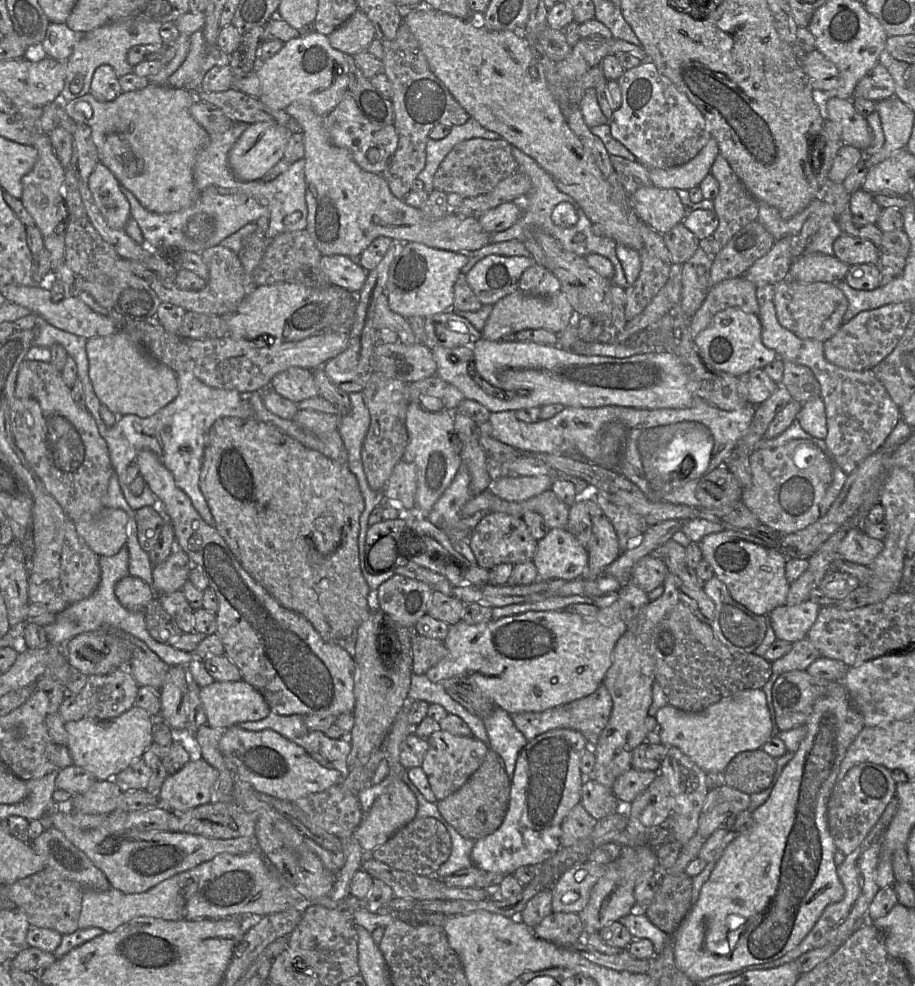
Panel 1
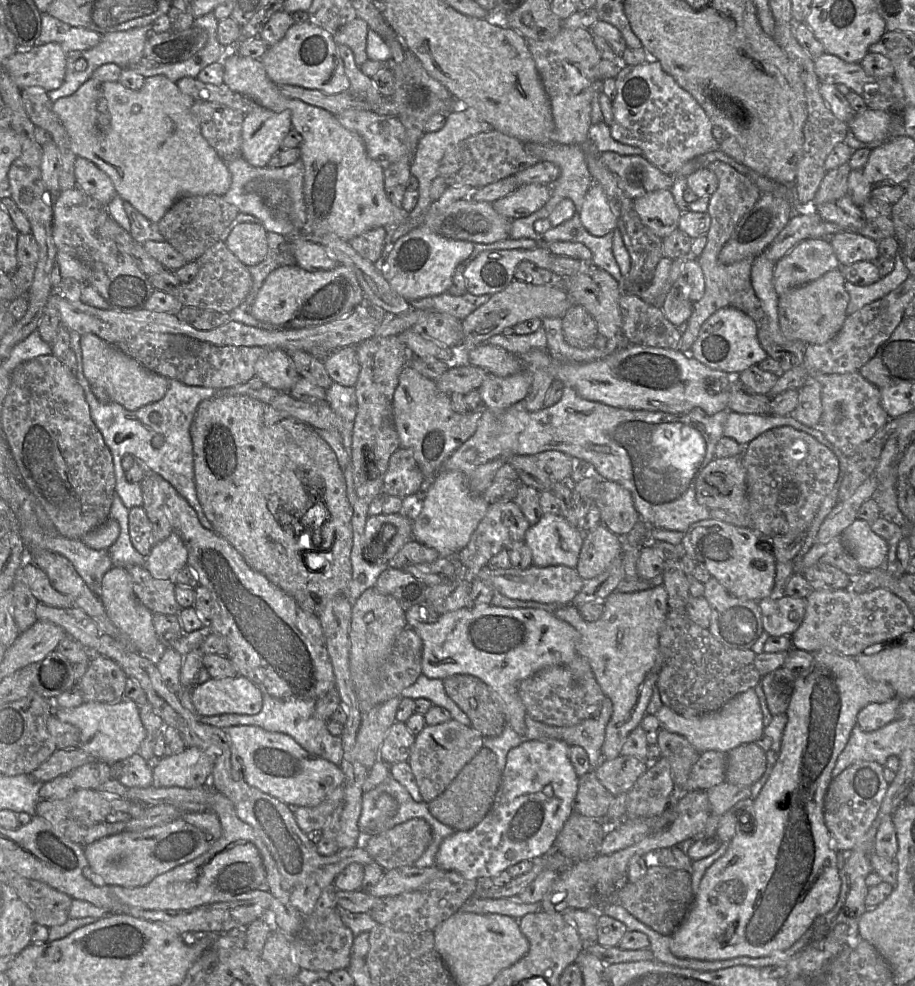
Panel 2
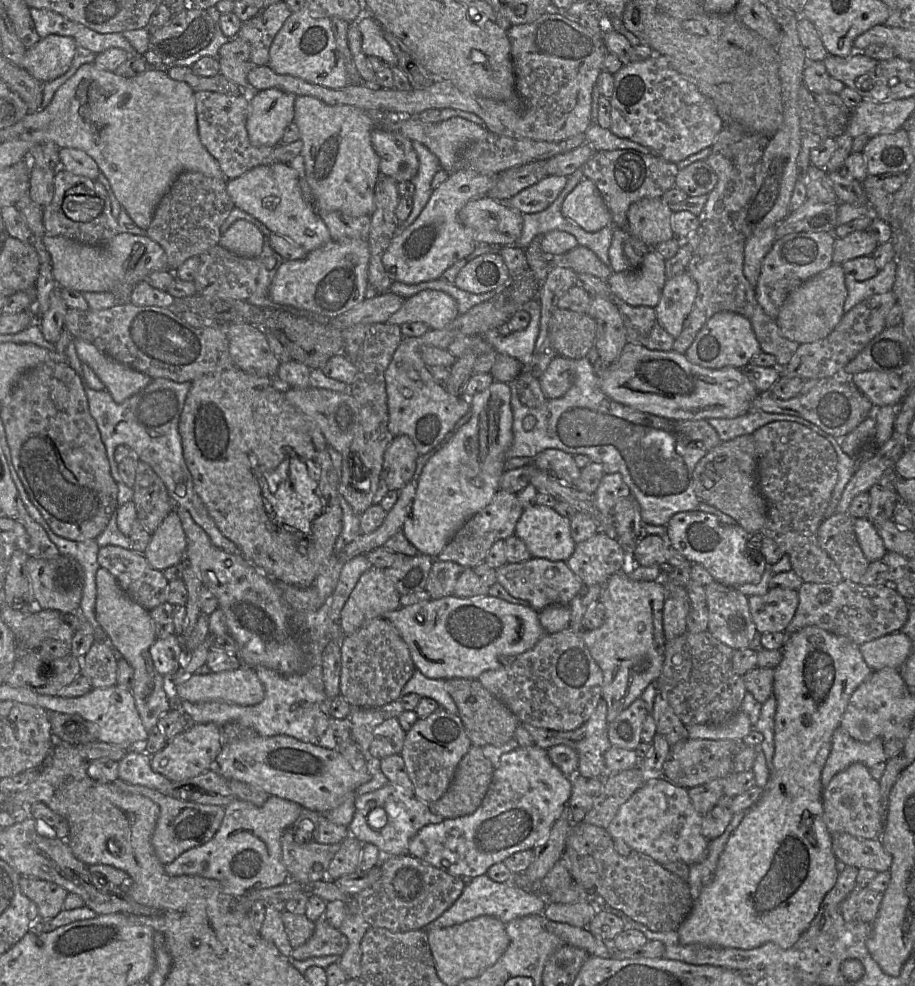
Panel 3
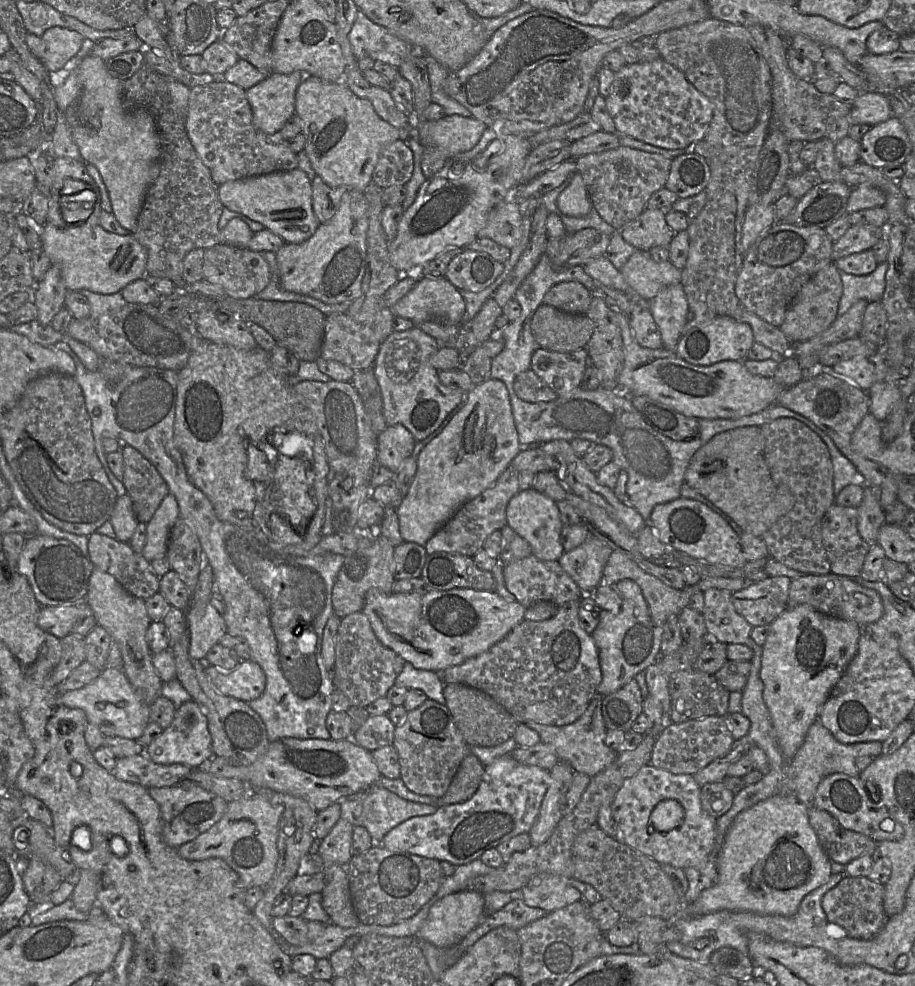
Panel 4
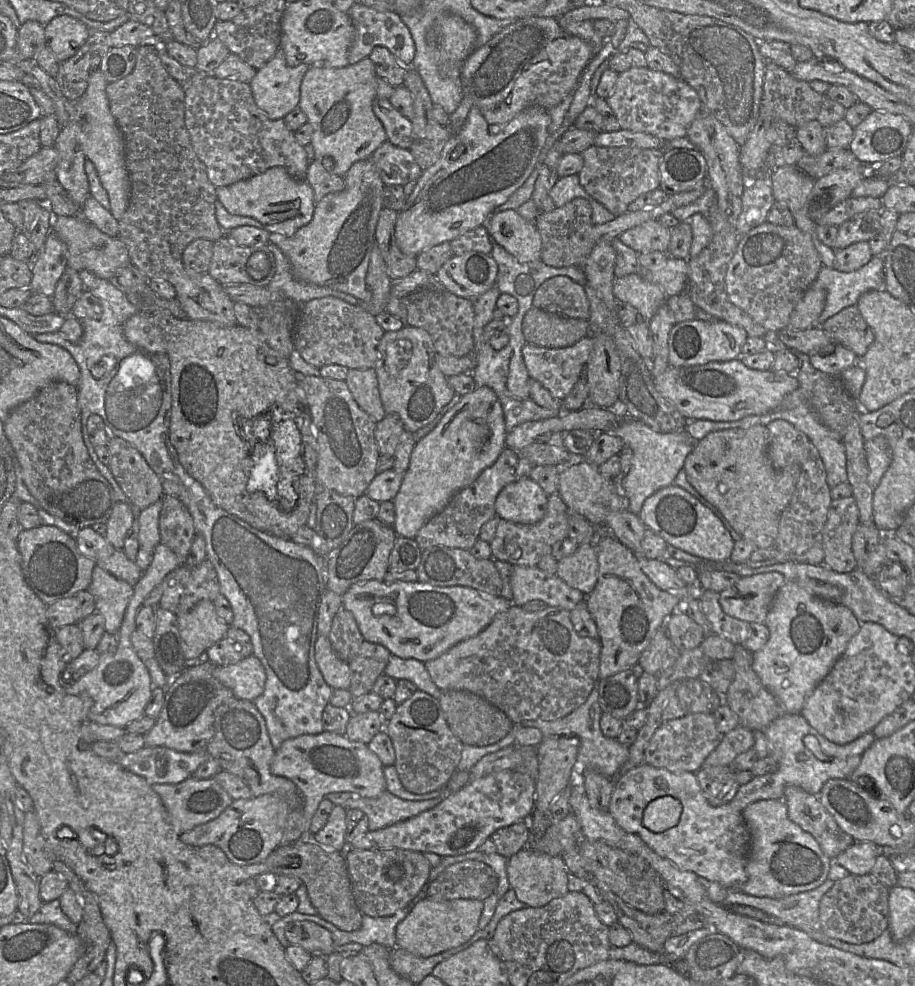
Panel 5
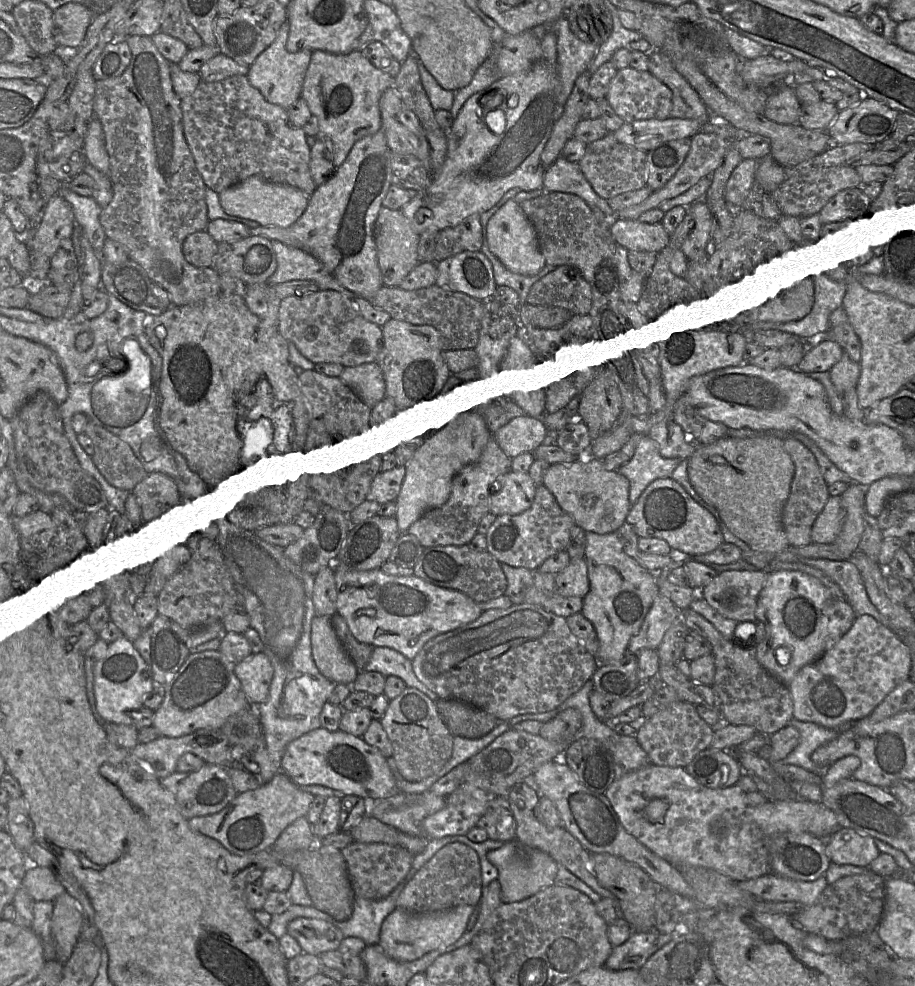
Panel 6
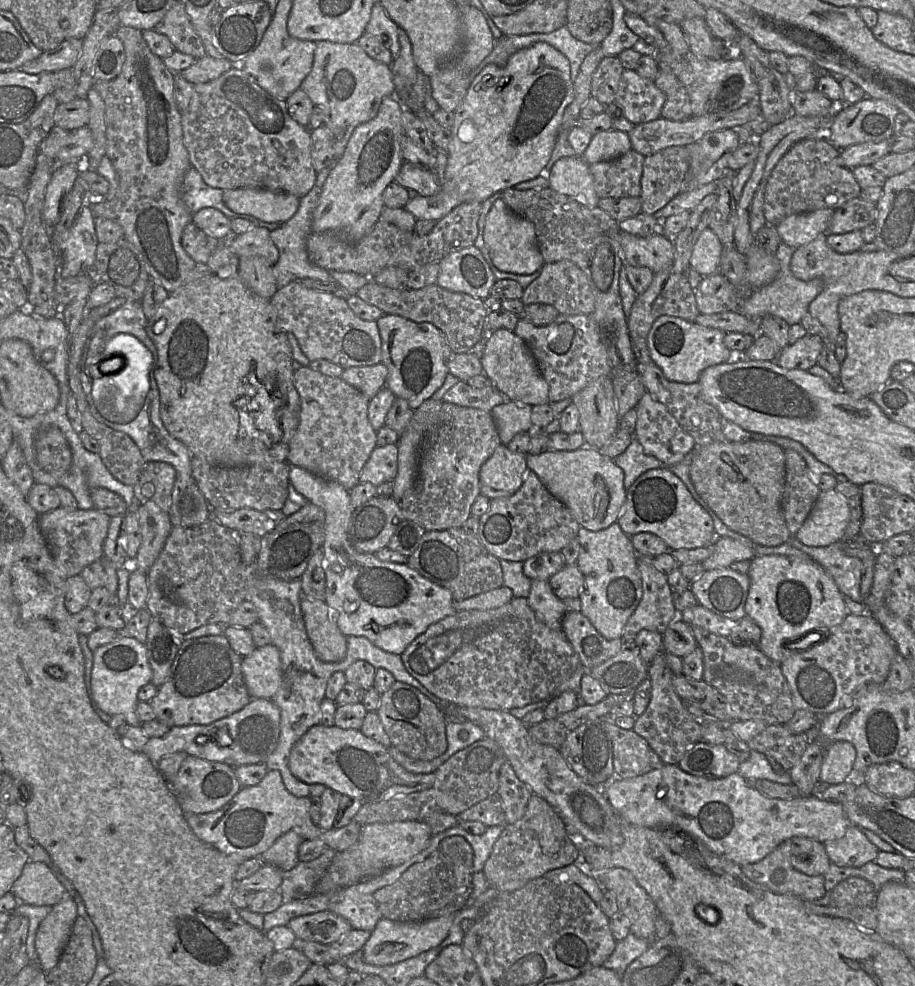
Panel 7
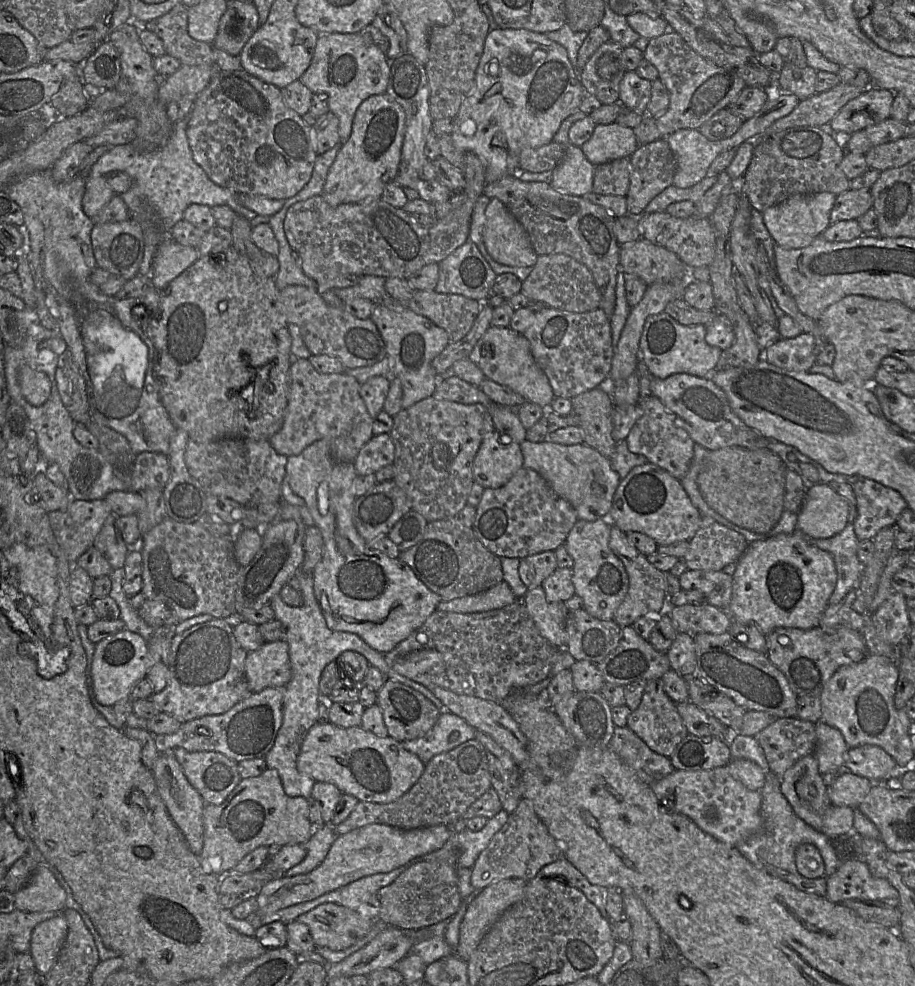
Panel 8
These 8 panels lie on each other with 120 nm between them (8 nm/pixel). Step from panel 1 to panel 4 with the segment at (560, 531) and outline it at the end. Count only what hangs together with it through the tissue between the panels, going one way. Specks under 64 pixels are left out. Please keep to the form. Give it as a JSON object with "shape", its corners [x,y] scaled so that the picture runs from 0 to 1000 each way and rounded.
{"shape":[[[583,494],[568,497],[557,506],[553,515],[553,524],[554,532],[579,552],[581,562],[588,567],[605,569],[616,561],[612,549],[615,530],[608,509],[601,504],[588,499]]]}

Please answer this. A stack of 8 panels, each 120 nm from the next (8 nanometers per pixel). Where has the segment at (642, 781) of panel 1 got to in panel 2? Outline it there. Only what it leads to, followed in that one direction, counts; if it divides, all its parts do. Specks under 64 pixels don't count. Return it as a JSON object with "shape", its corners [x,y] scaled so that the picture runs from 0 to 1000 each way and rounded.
{"shape":[[[677,766],[668,771],[658,771],[650,780],[650,786],[673,807],[686,804],[695,791],[706,783],[708,775],[692,767]]]}

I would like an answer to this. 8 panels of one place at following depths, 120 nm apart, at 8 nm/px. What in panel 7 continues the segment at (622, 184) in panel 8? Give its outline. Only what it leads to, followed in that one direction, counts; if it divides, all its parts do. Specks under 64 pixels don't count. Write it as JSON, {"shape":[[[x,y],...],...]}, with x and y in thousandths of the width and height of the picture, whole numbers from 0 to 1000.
{"shape":[[[691,151],[670,162],[645,166],[654,200],[698,200],[704,161],[705,158]]]}

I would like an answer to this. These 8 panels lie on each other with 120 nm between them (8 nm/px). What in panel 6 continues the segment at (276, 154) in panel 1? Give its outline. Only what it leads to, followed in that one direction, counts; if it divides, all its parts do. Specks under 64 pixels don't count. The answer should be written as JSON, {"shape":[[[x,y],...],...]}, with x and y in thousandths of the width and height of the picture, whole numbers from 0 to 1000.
{"shape":[[[314,20],[306,27],[299,43],[279,60],[270,74],[273,85],[282,90],[293,103],[313,112],[329,98],[332,78],[342,53],[337,50],[316,53],[313,50],[315,34],[316,21]]]}

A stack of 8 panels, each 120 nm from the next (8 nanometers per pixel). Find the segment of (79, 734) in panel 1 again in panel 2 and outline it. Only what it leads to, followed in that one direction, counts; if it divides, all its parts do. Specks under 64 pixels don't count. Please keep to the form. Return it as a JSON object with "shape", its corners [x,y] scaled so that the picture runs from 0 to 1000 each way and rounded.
{"shape":[[[137,708],[127,714],[91,712],[82,718],[60,718],[59,716],[58,725],[66,731],[79,734],[87,740],[86,759],[103,767],[106,772],[119,776],[151,765],[160,747],[152,716]]]}

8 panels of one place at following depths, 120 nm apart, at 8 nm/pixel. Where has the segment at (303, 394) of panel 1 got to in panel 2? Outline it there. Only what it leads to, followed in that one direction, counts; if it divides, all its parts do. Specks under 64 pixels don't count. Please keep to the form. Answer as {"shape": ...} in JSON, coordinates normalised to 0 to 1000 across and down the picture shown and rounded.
{"shape":[[[301,354],[284,362],[278,371],[279,382],[305,398],[316,398],[329,382],[316,360]]]}

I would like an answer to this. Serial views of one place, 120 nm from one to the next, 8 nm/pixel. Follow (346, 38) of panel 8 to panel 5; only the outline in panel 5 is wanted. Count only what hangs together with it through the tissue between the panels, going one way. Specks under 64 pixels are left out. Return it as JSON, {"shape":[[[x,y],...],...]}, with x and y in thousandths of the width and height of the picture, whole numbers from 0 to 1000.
{"shape":[[[403,58],[375,69],[341,66],[333,74],[328,89],[327,109],[342,128],[341,147],[344,160],[364,161],[363,175],[376,180],[383,169],[390,163],[403,161],[407,156],[423,143],[423,136],[416,123],[408,112],[408,102],[412,98],[412,75],[410,66]]]}

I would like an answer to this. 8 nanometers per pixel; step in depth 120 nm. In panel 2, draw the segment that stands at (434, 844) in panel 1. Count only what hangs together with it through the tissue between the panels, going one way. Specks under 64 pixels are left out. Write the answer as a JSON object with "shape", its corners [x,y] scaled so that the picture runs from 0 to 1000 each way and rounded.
{"shape":[[[452,830],[416,846],[397,850],[397,859],[417,880],[427,882],[451,878],[471,852],[471,838],[460,830]]]}

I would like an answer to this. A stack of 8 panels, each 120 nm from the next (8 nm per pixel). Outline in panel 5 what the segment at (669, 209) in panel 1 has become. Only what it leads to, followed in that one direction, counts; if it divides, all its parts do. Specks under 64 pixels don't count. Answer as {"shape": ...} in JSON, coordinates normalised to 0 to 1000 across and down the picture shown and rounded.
{"shape":[[[711,223],[681,235],[675,242],[697,258],[714,255],[730,257],[733,234],[719,223]]]}

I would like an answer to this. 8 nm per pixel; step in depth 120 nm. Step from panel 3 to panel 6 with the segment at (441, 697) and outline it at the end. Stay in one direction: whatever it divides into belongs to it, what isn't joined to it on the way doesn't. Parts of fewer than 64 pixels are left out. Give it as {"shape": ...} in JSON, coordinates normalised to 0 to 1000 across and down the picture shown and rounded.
{"shape":[[[419,655],[408,656],[404,668],[398,678],[414,682],[421,687],[433,686],[439,689],[445,697],[460,701],[475,713],[481,709],[478,704],[457,690],[451,681],[449,669],[431,658]]]}

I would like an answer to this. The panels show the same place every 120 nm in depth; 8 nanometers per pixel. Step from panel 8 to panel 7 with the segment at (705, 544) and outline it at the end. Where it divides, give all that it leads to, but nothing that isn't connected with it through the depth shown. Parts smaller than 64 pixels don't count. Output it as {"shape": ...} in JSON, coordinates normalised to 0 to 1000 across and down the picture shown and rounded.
{"shape":[[[783,545],[776,556],[776,564],[766,571],[770,579],[796,576],[802,570],[821,569],[825,565],[822,556],[798,545]]]}

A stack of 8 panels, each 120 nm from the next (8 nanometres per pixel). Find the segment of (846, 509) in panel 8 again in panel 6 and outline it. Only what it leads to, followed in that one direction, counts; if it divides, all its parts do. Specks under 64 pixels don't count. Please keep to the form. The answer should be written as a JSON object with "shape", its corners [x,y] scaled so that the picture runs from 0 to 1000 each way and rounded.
{"shape":[[[907,503],[901,516],[892,525],[886,547],[891,552],[911,552],[923,526],[918,503]]]}

